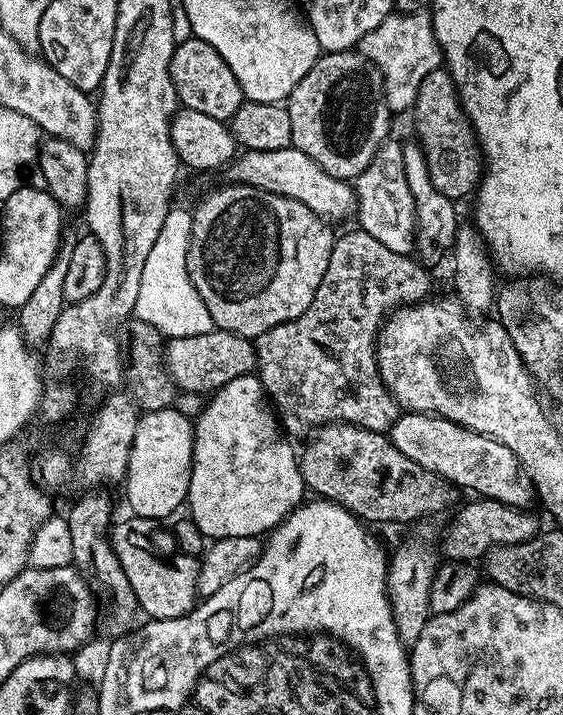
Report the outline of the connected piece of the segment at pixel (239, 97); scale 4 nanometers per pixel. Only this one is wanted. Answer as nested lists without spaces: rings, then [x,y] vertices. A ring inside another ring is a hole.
[[[187,39],[177,43],[170,58],[170,78],[174,82],[177,101],[185,108],[198,110],[198,114],[210,114],[210,118],[231,121],[238,106],[245,101],[242,86],[238,86],[238,78],[234,78],[230,66],[222,62],[222,54],[218,54],[210,42]]]

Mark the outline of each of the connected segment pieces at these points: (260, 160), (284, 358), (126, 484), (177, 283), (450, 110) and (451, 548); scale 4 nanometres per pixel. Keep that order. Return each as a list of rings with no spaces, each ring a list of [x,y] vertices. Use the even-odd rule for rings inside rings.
[[[297,148],[241,151],[232,163],[227,165],[227,172],[229,181],[261,188],[270,194],[302,202],[302,206],[314,210],[314,214],[321,216],[325,222],[344,220],[347,216],[355,217],[358,212],[355,187],[349,181],[326,174],[326,170],[322,170],[322,166],[314,162],[314,158],[302,154],[302,150]]]
[[[363,230],[355,231],[335,237],[330,266],[326,266],[326,274],[308,309],[298,318],[274,326],[254,340],[256,372],[281,425],[289,433],[308,434],[325,424],[357,424],[366,430],[388,434],[402,415],[400,405],[388,393],[388,387],[380,377],[376,338],[381,324],[393,309],[405,304],[419,304],[433,295],[432,276],[428,273],[431,271],[419,259],[394,254],[394,250],[382,246],[378,238],[370,238]]]
[[[173,406],[145,412],[136,421],[128,473],[122,481],[124,496],[128,499],[127,511],[133,516],[164,522],[167,516],[175,517],[175,512],[185,507],[192,473],[194,424],[178,409],[179,407]]]
[[[179,206],[169,208],[158,240],[150,249],[150,258],[146,258],[146,266],[142,266],[142,286],[138,286],[134,316],[142,322],[150,322],[150,326],[158,329],[165,338],[206,334],[214,328],[210,310],[206,310],[206,302],[202,302],[194,282],[190,282],[188,247],[191,237],[192,212]]]
[[[447,67],[430,70],[430,74],[422,78],[422,86],[416,88],[416,101],[411,106],[411,116],[412,124],[416,127],[415,139],[424,152],[426,166],[430,170],[430,182],[434,182],[437,190],[453,202],[460,202],[463,196],[471,197],[480,186],[485,167],[480,141],[476,139],[476,131],[460,107],[456,83]]]
[[[483,498],[473,499],[473,504],[468,504],[452,520],[452,533],[444,540],[445,557],[451,558],[456,562],[476,562],[487,556],[488,551],[498,546],[507,544],[517,544],[526,542],[532,536],[541,531],[540,524],[536,521],[536,516],[528,508],[515,508],[509,504],[503,504],[497,500],[486,500]]]

